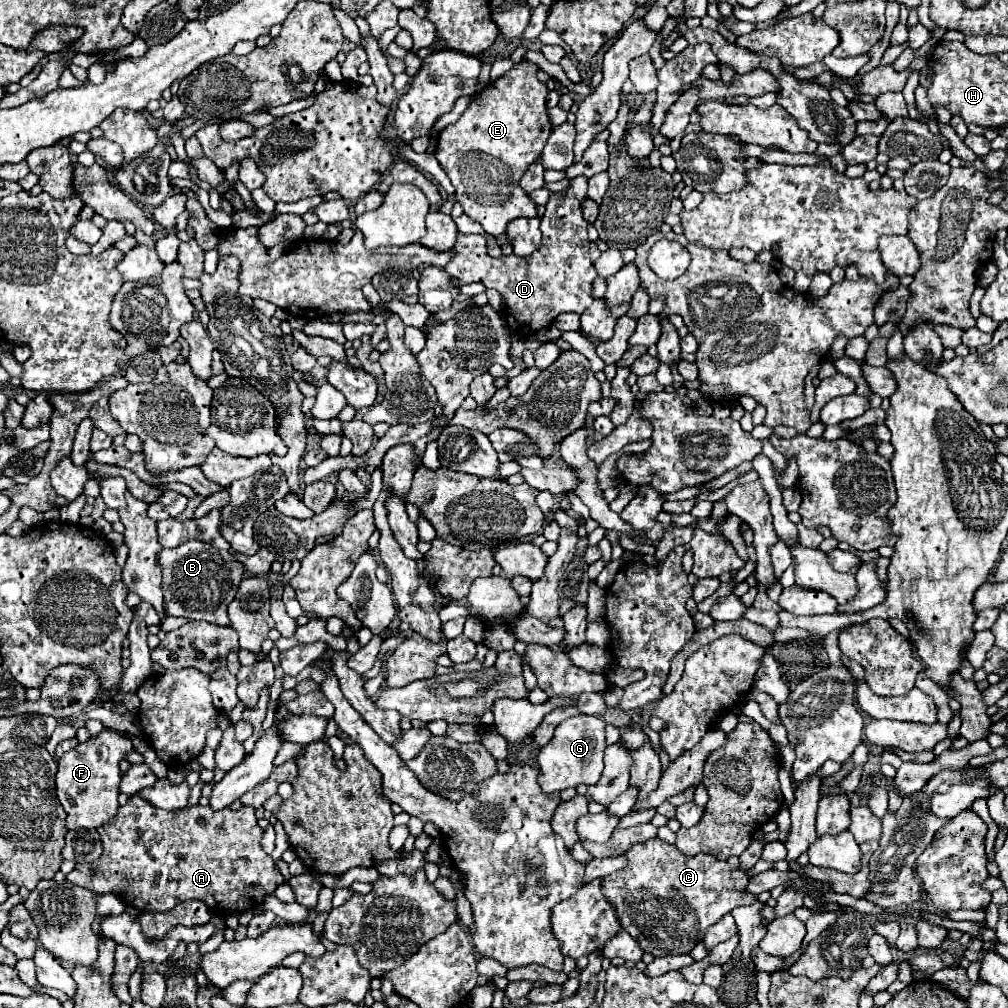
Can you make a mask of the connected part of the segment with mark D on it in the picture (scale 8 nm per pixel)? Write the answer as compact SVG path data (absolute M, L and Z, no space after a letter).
M578 176L572 180L570 188L564 192L550 194L546 202L546 212L542 216L542 246L530 256L520 258L516 254L492 258L486 252L482 236L464 236L458 234L456 256L450 260L450 266L444 270L458 284L482 282L486 288L494 288L504 296L504 316L512 330L522 334L534 334L540 328L552 324L560 312L582 314L592 302L592 284L598 278L594 264L588 256L588 222L582 216L580 202L586 198L588 178Z

